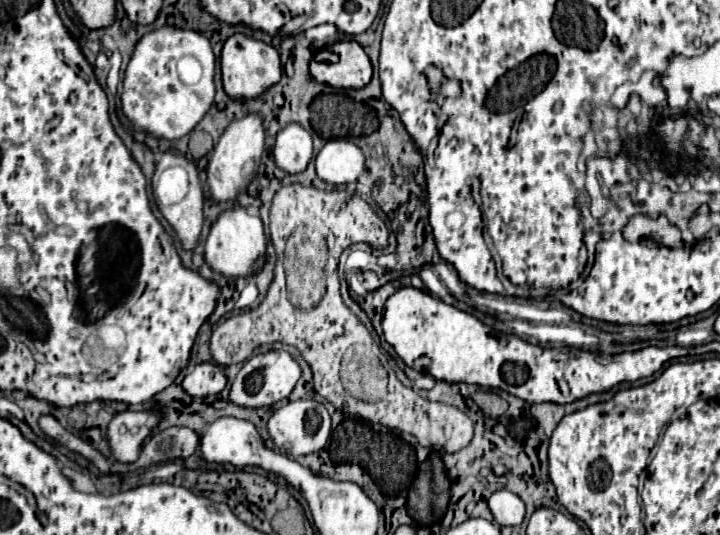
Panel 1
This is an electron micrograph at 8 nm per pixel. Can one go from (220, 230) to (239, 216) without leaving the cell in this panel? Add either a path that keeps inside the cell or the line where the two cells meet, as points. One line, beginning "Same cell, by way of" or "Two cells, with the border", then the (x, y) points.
Same cell, by way of (230, 220)

